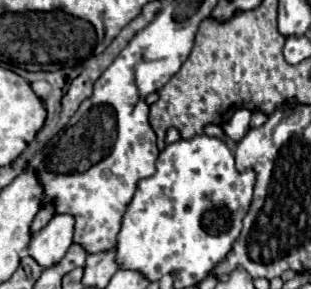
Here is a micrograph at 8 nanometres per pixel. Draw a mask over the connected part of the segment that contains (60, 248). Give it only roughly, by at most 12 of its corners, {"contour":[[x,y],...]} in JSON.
{"contour":[[55,215],[31,241],[29,255],[49,267],[73,243],[75,217]]}

